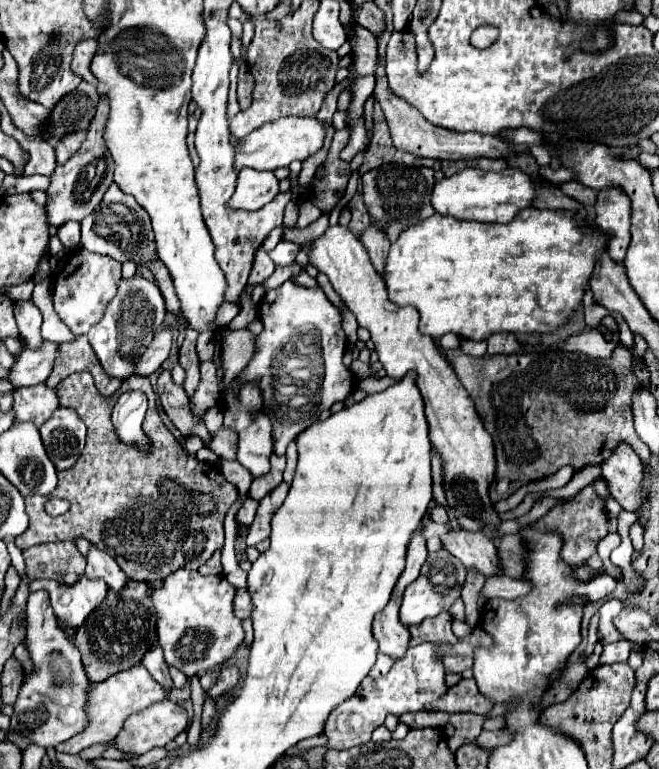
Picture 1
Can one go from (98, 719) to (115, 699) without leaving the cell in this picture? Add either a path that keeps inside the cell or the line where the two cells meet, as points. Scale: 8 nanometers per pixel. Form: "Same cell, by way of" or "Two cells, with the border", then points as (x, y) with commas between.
Same cell, by way of (107, 709)

